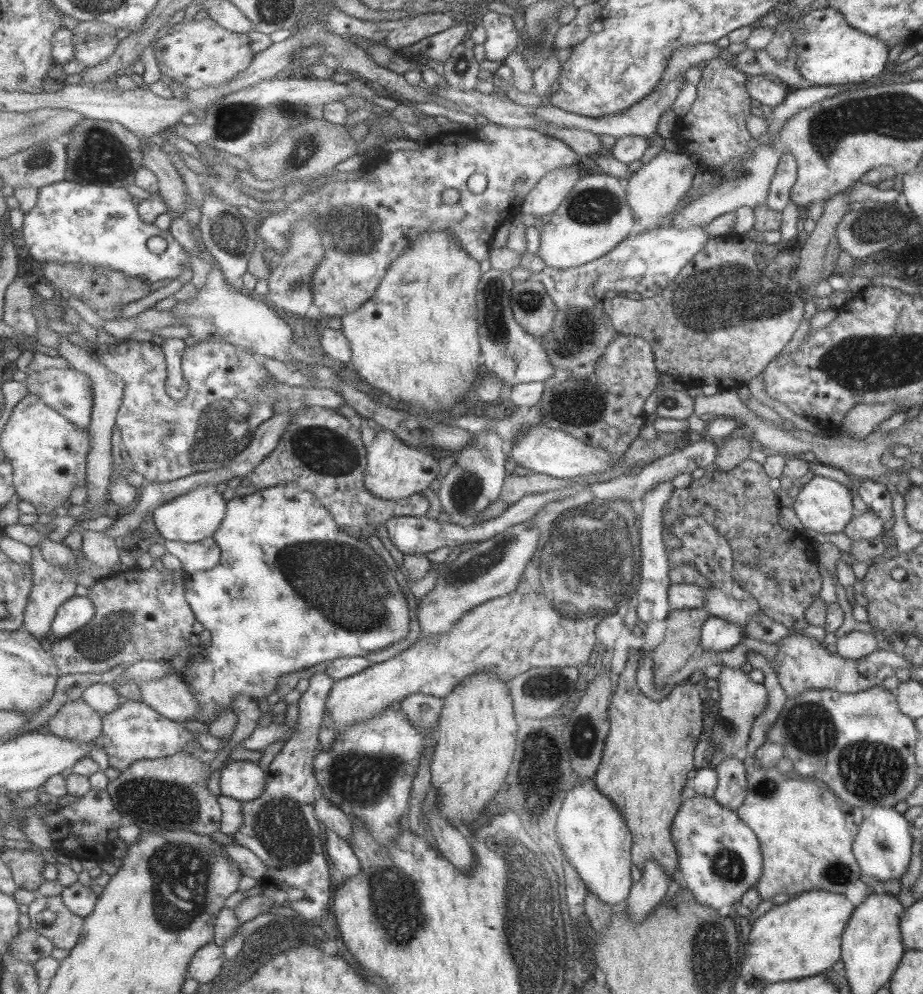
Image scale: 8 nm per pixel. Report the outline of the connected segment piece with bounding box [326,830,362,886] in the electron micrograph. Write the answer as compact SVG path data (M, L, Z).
M327 830L327 848L329 859L334 864L333 878L337 885L343 885L343 882L357 877L362 872L360 859L354 852L352 845L343 841L333 830Z

